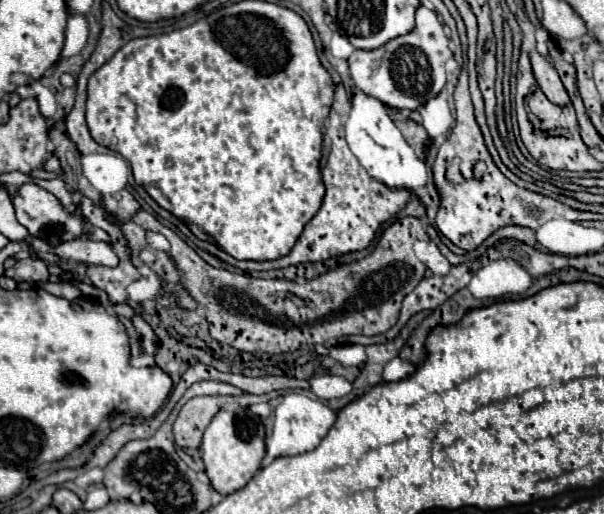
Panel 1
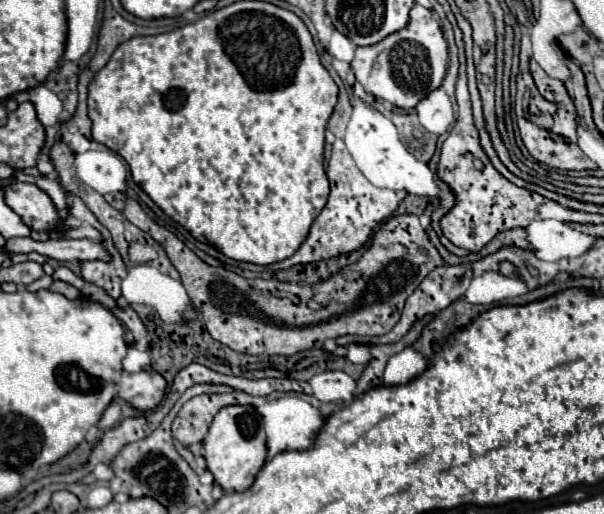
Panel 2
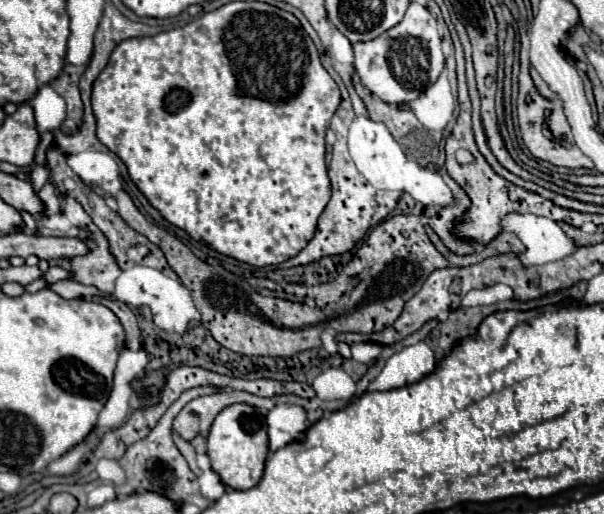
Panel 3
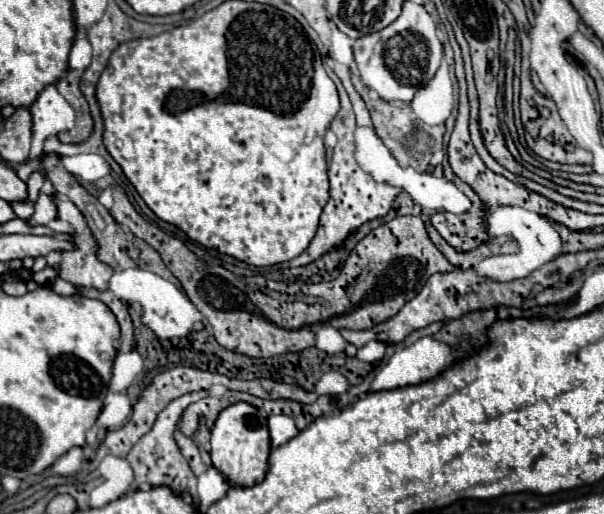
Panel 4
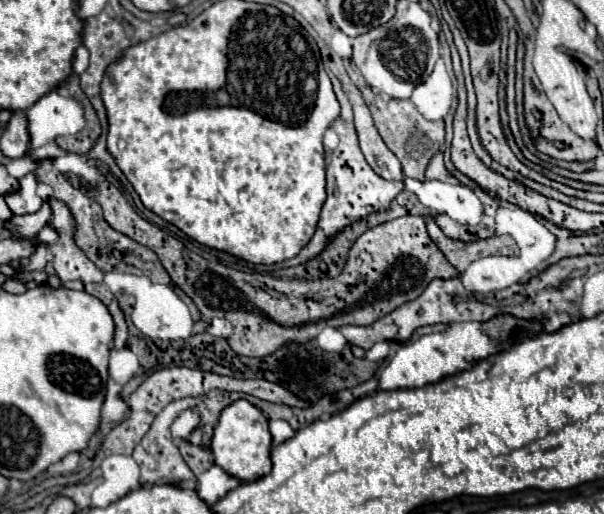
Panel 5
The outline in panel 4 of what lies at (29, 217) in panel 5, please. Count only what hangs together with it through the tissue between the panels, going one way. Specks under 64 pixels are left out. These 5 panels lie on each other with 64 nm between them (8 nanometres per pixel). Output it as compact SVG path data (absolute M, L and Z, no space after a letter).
M40 192L38 196L38 206L34 208L34 216L30 218L30 226L38 226L38 224L48 224L50 220L56 218L56 204L54 204L54 196Z

